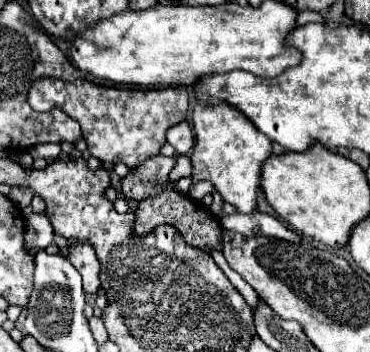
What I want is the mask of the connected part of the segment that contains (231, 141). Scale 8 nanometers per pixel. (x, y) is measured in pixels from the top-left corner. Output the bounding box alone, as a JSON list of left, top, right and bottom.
[193,105,271,213]

